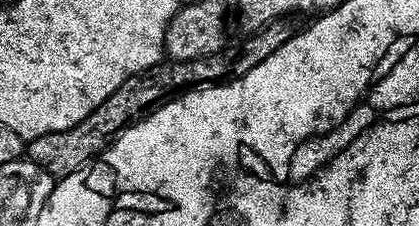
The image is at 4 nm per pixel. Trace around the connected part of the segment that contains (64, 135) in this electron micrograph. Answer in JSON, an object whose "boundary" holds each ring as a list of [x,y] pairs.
{"boundary":[[[285,18],[267,23],[260,30],[247,34],[243,43],[227,46],[215,55],[206,55],[203,59],[189,59],[188,61],[163,61],[151,67],[148,71],[141,71],[134,75],[108,101],[104,101],[84,121],[74,127],[60,129],[56,133],[44,133],[40,137],[29,140],[28,157],[38,167],[44,168],[55,180],[68,177],[76,169],[80,169],[90,160],[96,159],[103,147],[111,147],[122,132],[127,131],[142,119],[148,118],[156,109],[168,105],[168,101],[178,99],[185,91],[195,90],[199,85],[217,85],[223,81],[238,79],[248,69],[256,69],[264,57],[272,57],[280,45],[284,45],[295,34],[296,27]]]}

